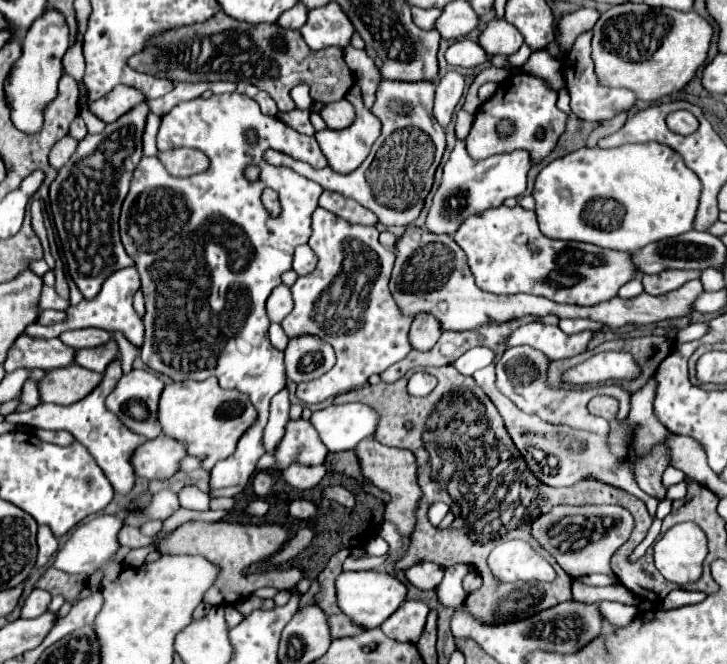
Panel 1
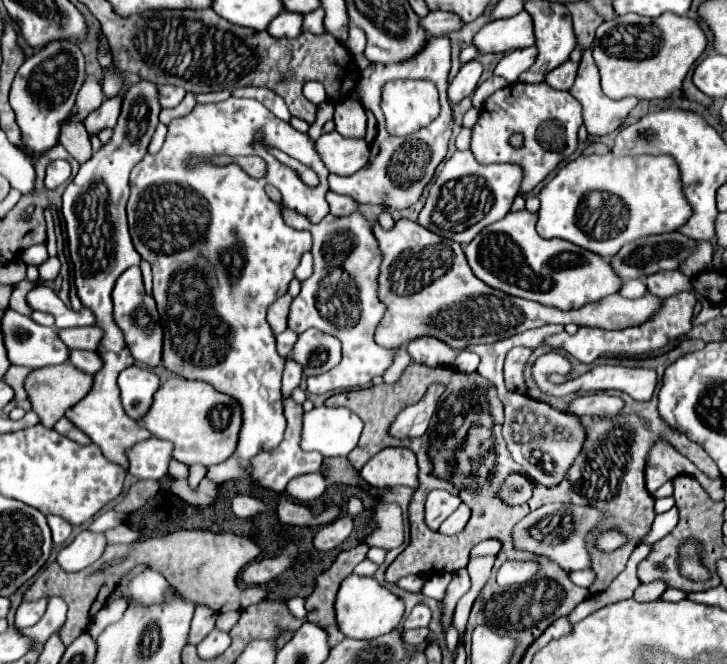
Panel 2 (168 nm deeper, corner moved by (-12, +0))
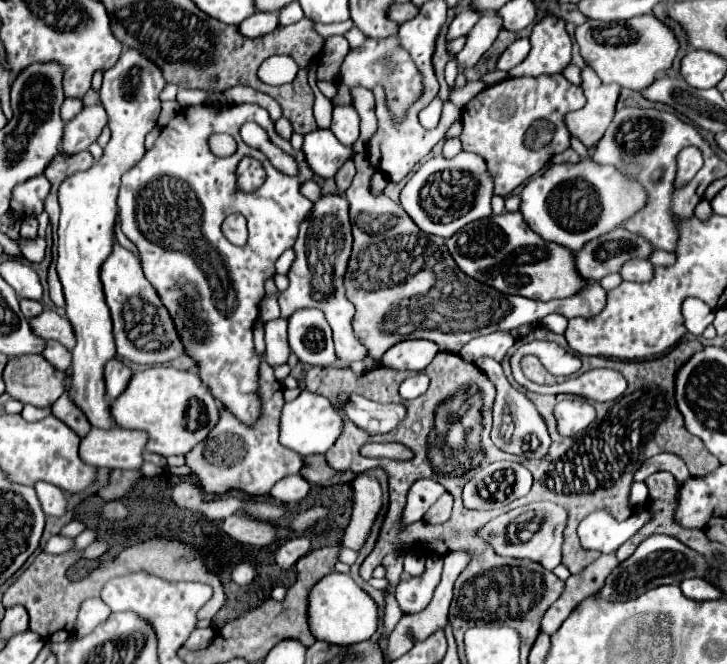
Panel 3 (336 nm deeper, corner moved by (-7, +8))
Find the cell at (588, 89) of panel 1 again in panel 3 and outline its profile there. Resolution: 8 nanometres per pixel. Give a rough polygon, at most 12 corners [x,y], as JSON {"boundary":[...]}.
{"boundary":[[581,70],[587,104],[569,112],[569,132],[589,148],[611,124],[621,88]]}

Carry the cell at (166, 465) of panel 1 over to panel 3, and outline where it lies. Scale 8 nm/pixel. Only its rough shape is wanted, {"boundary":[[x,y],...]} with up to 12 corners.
{"boundary":[[93,428],[79,446],[91,466],[139,470],[147,432]]}

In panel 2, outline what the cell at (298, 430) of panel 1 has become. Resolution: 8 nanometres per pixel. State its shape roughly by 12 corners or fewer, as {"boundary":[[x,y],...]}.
{"boundary":[[282,396],[284,440],[246,462],[250,478],[274,492],[318,472],[322,456],[300,448],[302,406]]}

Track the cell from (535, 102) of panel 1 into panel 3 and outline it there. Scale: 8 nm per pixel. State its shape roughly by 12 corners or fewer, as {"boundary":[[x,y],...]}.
{"boundary":[[561,74],[505,78],[463,108],[463,150],[507,196],[569,148],[585,106]]}

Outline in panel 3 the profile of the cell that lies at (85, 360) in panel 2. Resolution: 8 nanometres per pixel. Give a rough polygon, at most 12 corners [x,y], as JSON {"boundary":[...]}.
{"boundary":[[47,340],[43,356],[55,368],[71,368],[71,350]]}

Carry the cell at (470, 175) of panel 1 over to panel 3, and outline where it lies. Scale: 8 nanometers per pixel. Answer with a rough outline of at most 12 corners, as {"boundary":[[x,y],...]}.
{"boundary":[[427,160],[401,190],[415,224],[451,238],[493,214],[487,162]]}

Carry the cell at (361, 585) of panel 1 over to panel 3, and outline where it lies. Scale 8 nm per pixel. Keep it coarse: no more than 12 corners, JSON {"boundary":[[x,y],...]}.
{"boundary":[[349,574],[311,590],[317,640],[357,644],[381,622],[377,602]]}

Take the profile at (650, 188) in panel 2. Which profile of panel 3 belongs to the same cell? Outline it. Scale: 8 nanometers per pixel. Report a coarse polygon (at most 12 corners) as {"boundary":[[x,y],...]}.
{"boundary":[[593,158],[521,192],[533,232],[579,252],[643,210],[647,190]]}

